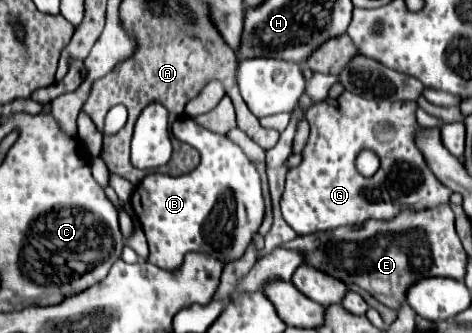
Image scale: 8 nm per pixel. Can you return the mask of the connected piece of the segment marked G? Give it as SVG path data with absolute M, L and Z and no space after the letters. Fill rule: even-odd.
M344 91L338 99L340 107L336 109L334 105L322 101L314 103L306 111L306 119L310 123L310 139L308 145L302 153L302 163L298 167L292 167L286 173L286 189L282 195L282 215L286 223L298 233L298 235L310 235L316 231L328 231L336 229L342 225L362 225L368 219L380 219L380 221L392 221L398 217L402 211L412 209L412 211L424 211L432 209L438 205L444 205L450 201L452 191L444 187L434 173L430 171L428 163L424 161L422 151L416 145L416 137L420 133L420 125L416 121L416 101L368 101L360 95ZM360 149L372 149L380 157L380 169L376 171L374 177L362 177L356 167L356 155Z

